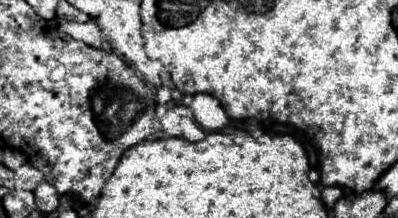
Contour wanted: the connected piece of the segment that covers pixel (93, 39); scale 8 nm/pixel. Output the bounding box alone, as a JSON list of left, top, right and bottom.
[61,21,103,49]

